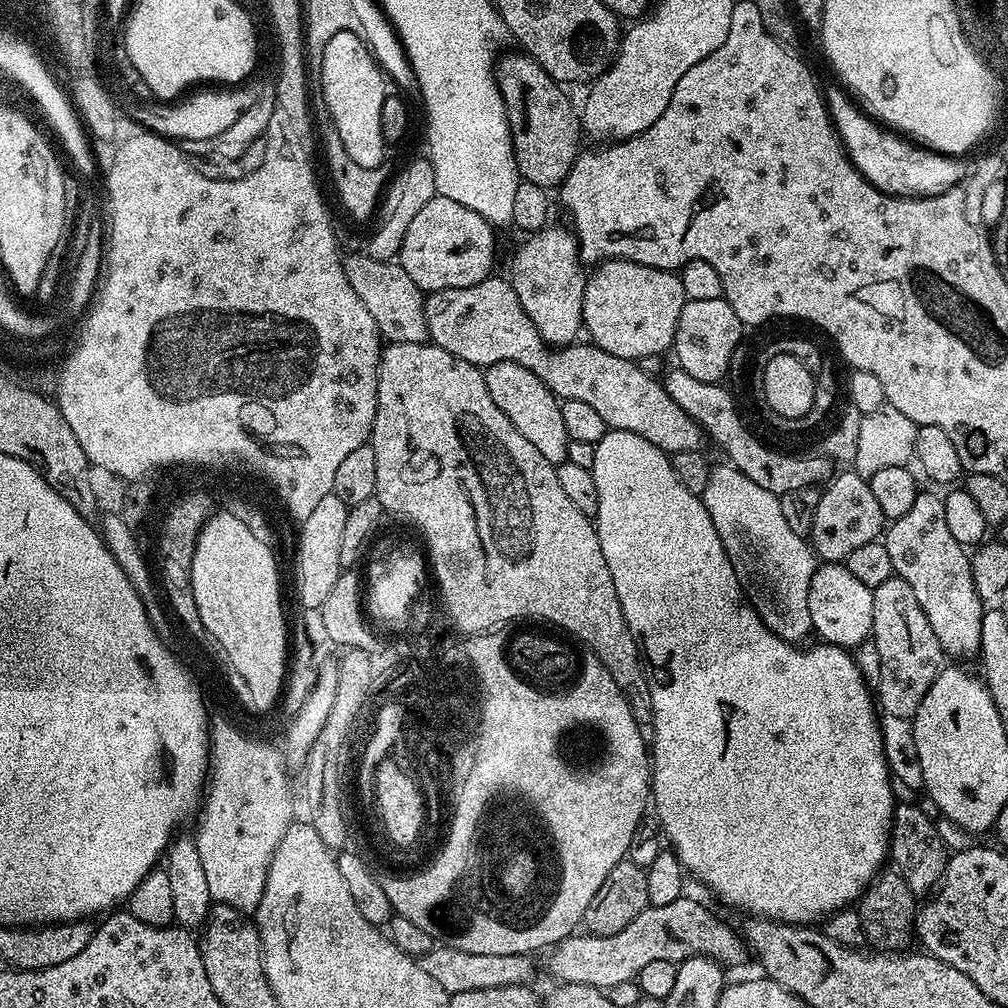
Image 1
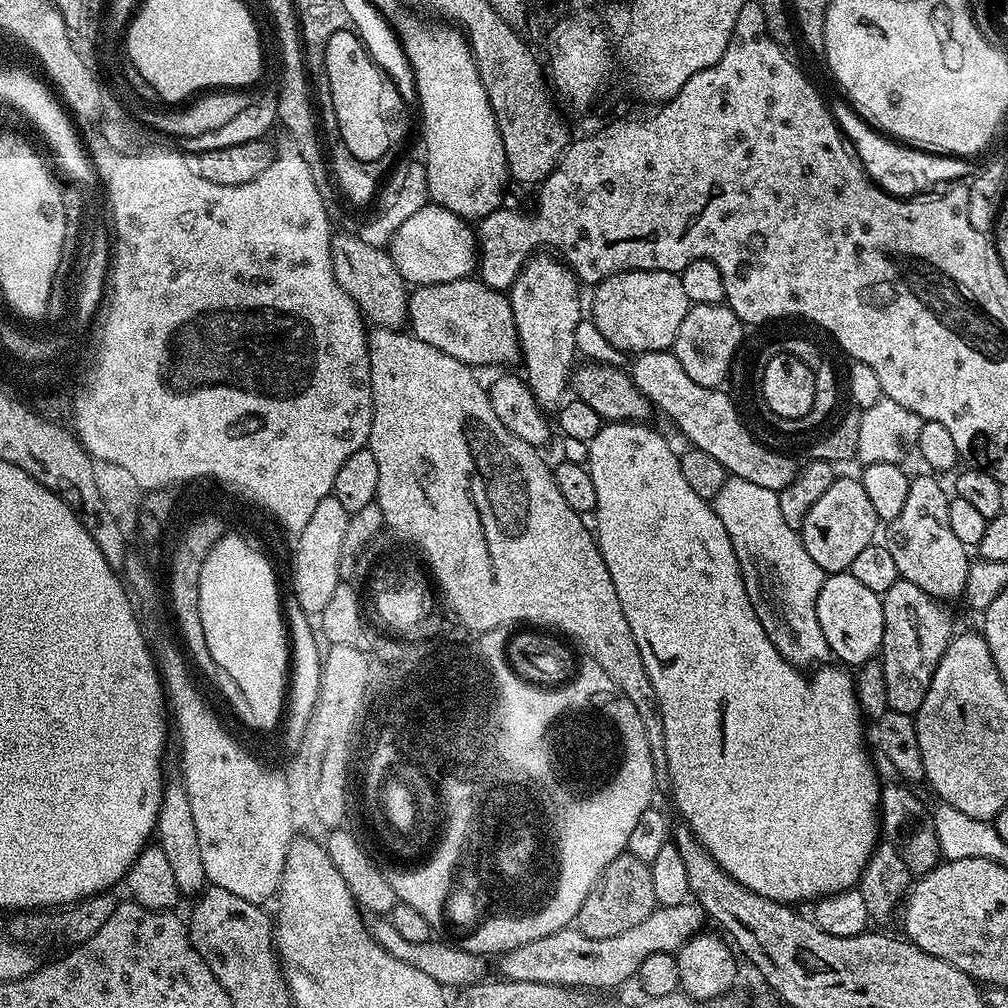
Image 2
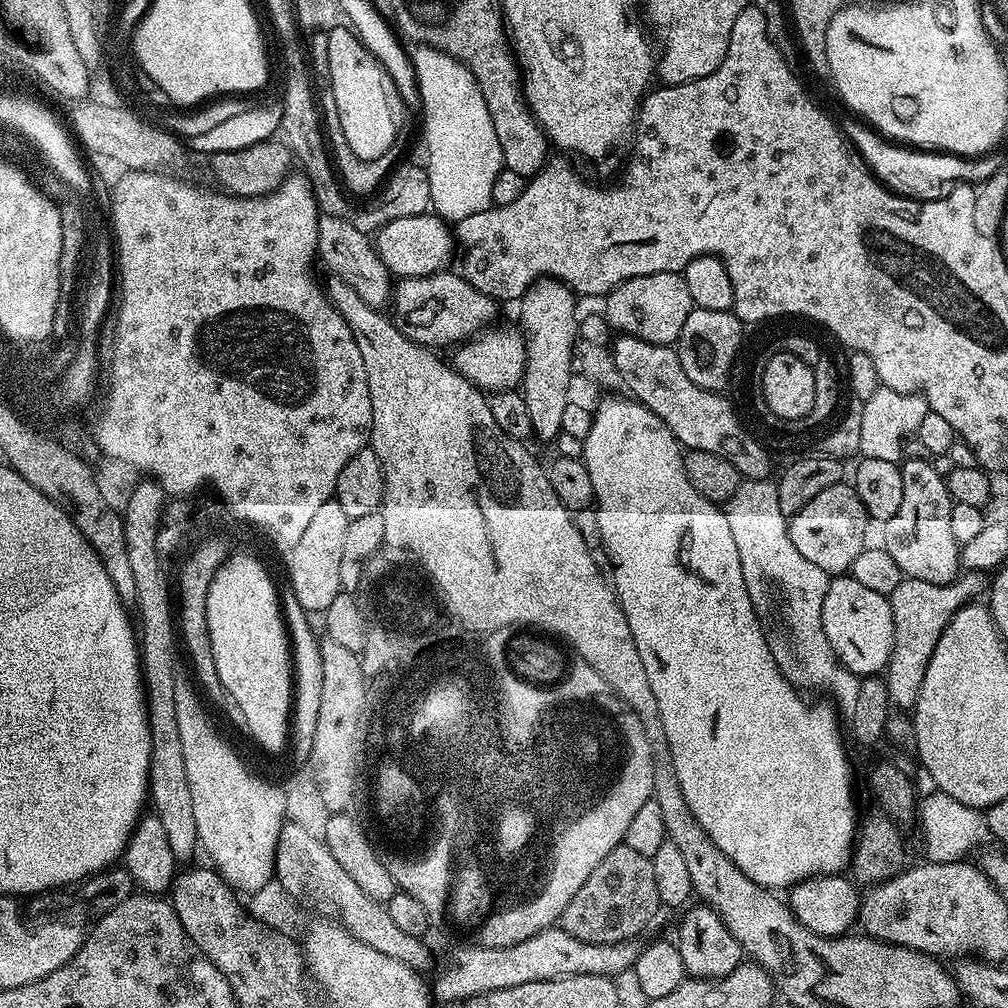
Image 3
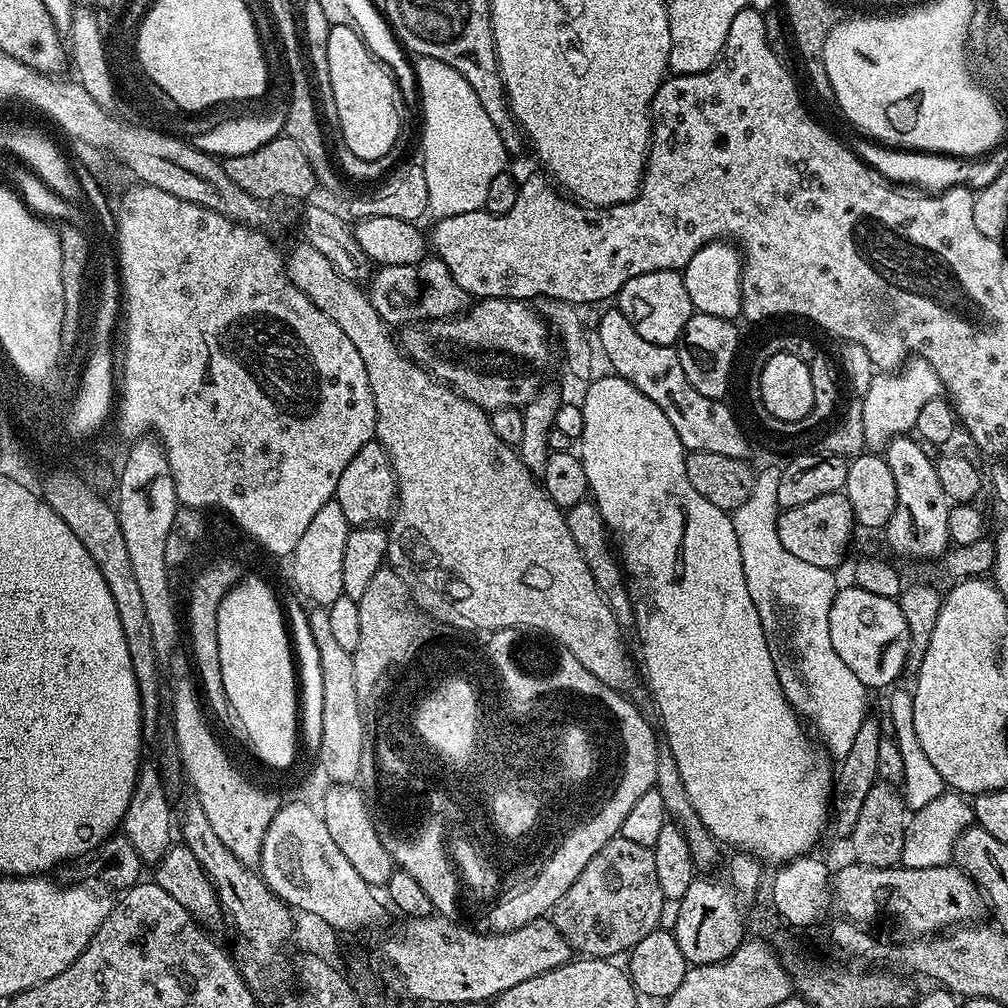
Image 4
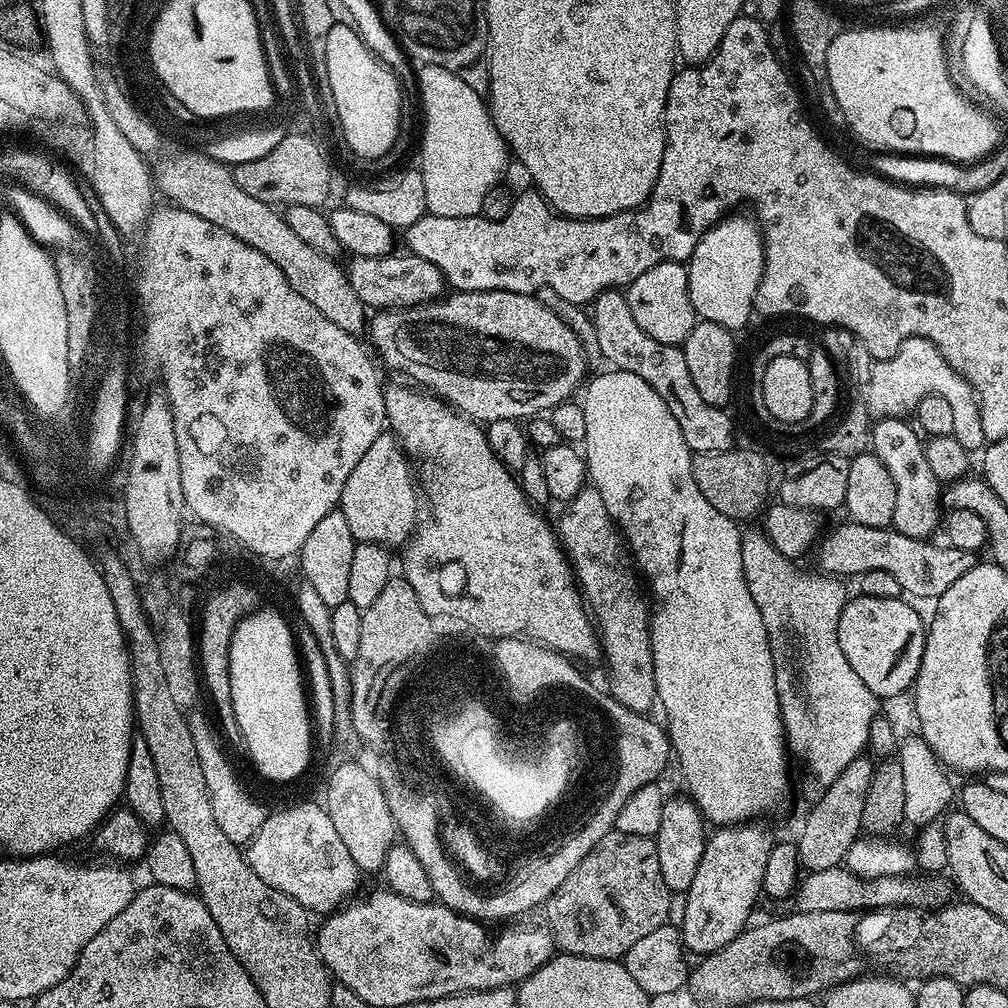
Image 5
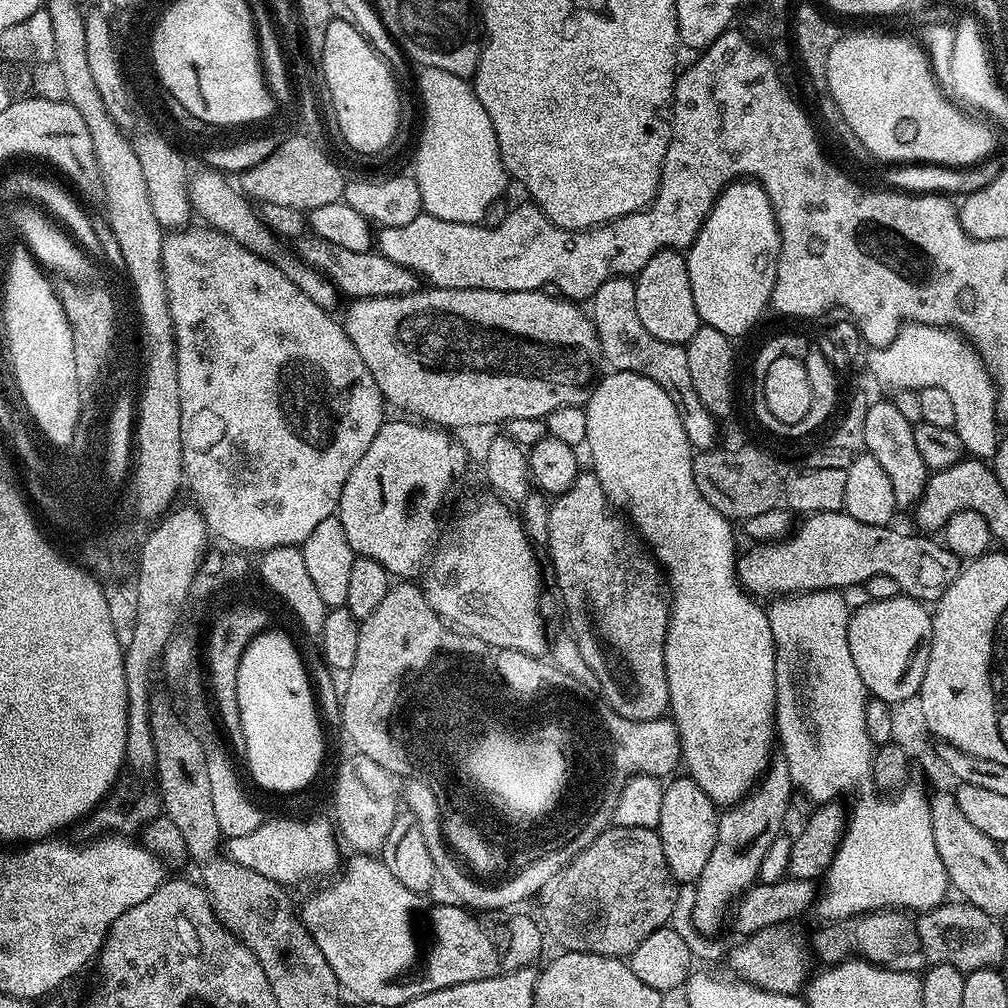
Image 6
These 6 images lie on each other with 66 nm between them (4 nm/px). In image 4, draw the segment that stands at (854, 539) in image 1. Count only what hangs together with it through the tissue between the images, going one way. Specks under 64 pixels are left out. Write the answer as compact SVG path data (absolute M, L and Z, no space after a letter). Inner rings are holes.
M839 491L814 498L814 502L806 502L802 506L783 509L776 518L776 525L782 546L786 546L786 550L790 550L794 558L802 558L802 562L810 562L810 566L836 570L848 552L852 528L857 527L857 522L850 502L843 491Z

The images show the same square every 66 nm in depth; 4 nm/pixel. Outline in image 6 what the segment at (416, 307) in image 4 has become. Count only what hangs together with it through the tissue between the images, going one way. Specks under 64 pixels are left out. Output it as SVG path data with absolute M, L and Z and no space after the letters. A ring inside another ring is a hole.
M315 238L301 239L294 248L295 255L299 256L305 264L310 265L315 272L322 275L335 286L341 297L359 298L386 298L387 296L405 296L417 291L418 277L406 266L398 266L398 262L390 262L390 258L383 256L380 251L355 252L342 250L334 242L326 242Z

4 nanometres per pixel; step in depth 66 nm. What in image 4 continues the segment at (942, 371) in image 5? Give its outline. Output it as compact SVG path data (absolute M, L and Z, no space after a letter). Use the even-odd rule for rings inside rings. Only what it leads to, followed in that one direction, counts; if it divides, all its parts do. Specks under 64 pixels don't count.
M912 358L899 370L881 371L870 382L870 390L862 394L862 431L866 434L867 447L883 450L894 436L911 433L918 422L922 406L937 399L941 392L938 374L926 360Z

